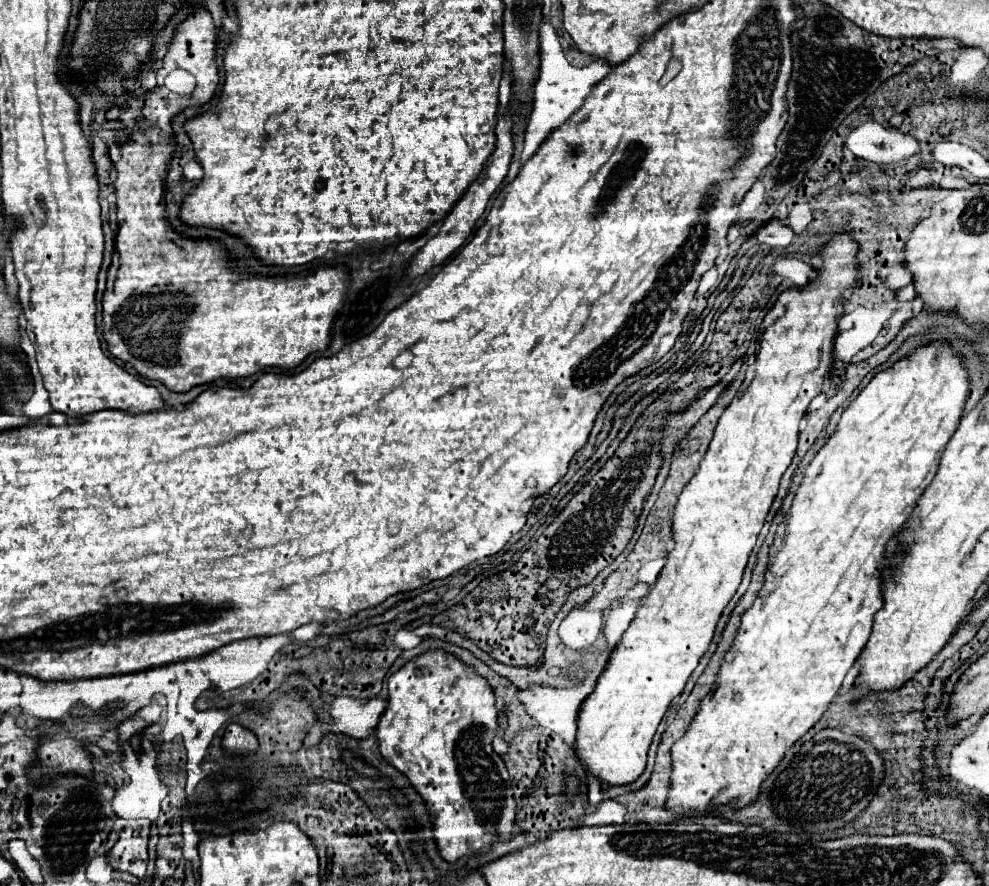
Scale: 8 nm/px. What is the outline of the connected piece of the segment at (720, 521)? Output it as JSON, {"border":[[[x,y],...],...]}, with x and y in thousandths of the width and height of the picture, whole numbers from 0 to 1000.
{"border":[[[861,262],[843,264],[827,284],[829,300],[825,302],[825,312],[817,316],[815,323],[797,325],[787,334],[785,343],[770,363],[764,409],[756,413],[744,449],[728,470],[718,506],[708,521],[708,530],[686,562],[679,587],[684,616],[675,623],[673,639],[669,641],[661,666],[645,686],[643,698],[637,702],[629,722],[621,731],[615,754],[609,758],[601,781],[590,790],[588,801],[584,804],[582,835],[586,858],[611,885],[637,885],[651,871],[655,842],[667,813],[671,810],[679,788],[692,779],[696,763],[716,734],[726,698],[748,661],[764,605],[768,603],[785,562],[787,544],[805,510],[807,479],[821,449],[831,442],[833,429],[839,422],[843,409],[845,366],[853,354],[853,327],[863,327],[872,307],[870,298],[866,298],[866,289],[868,275]]]}

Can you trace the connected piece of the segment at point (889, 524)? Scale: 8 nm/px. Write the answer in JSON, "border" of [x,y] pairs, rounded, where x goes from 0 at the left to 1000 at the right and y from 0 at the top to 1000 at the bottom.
{"border":[[[944,384],[938,391],[930,391],[926,393],[922,400],[910,404],[908,409],[904,409],[900,415],[888,420],[878,436],[868,445],[866,451],[861,451],[857,456],[857,460],[851,465],[849,479],[845,483],[845,488],[837,494],[837,499],[833,501],[833,506],[825,512],[825,517],[821,519],[821,524],[815,528],[813,542],[805,555],[805,562],[801,567],[799,578],[795,580],[793,589],[787,594],[783,614],[779,619],[779,632],[777,632],[777,643],[775,643],[775,657],[766,670],[766,675],[762,677],[760,686],[752,691],[750,695],[750,707],[744,716],[744,722],[740,727],[740,731],[736,734],[724,772],[722,772],[722,781],[720,786],[712,788],[708,795],[708,801],[704,806],[704,810],[700,813],[700,817],[696,819],[692,833],[688,833],[681,842],[679,842],[679,889],[675,894],[675,903],[673,910],[696,919],[698,914],[704,916],[716,916],[722,914],[728,907],[736,907],[736,905],[744,905],[744,910],[754,910],[758,905],[764,903],[766,894],[768,894],[768,885],[772,880],[772,876],[777,871],[781,871],[785,867],[785,862],[791,858],[793,849],[805,837],[809,835],[829,810],[831,806],[837,801],[841,788],[847,783],[851,767],[855,763],[855,758],[859,756],[859,752],[863,749],[863,745],[868,743],[868,738],[872,736],[872,731],[876,729],[878,720],[880,720],[880,711],[882,711],[882,702],[886,691],[892,686],[892,648],[890,648],[890,639],[896,639],[896,616],[900,609],[904,609],[916,594],[916,589],[920,587],[922,578],[924,578],[924,569],[930,564],[930,560],[934,558],[934,553],[938,551],[938,546],[944,542],[948,526],[950,526],[950,517],[954,512],[954,506],[959,501],[959,497],[963,494],[963,488],[967,488],[977,451],[981,447],[981,427],[979,427],[979,418],[975,411],[975,404],[965,395],[963,388],[954,388],[952,384]]]}

